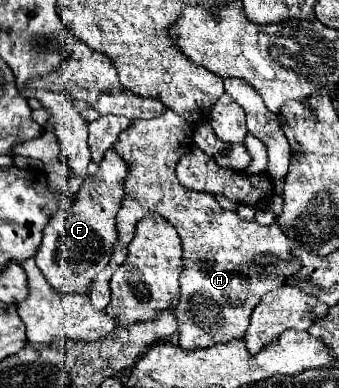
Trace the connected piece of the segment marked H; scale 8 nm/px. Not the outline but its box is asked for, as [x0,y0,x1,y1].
[89,108,299,350]

